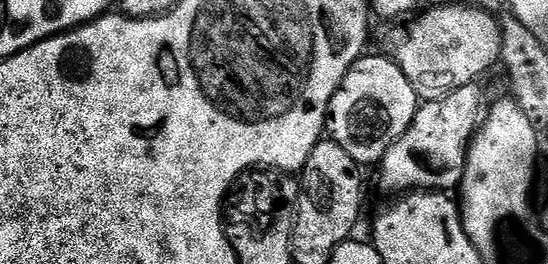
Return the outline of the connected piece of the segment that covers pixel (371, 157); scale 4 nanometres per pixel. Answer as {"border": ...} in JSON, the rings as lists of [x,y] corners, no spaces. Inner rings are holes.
{"border":[[[365,54],[352,64],[328,107],[327,135],[361,166],[379,165],[390,146],[414,122],[418,97],[406,74],[383,54]]]}

